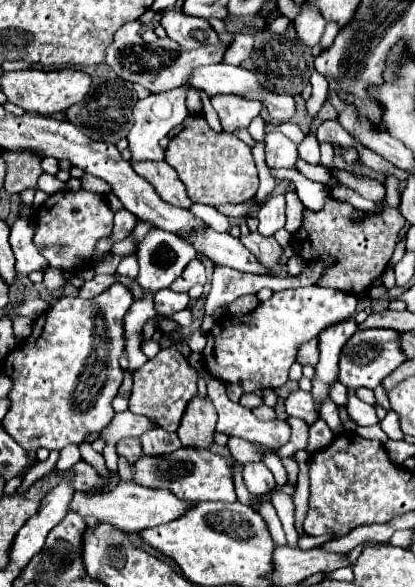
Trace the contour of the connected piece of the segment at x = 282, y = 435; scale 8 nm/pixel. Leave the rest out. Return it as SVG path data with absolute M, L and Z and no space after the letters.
M208 380L208 394L218 410L216 432L222 432L226 436L238 436L250 442L258 442L272 450L282 448L290 440L292 428L288 422L258 420L248 408L228 398L226 384L222 380Z

